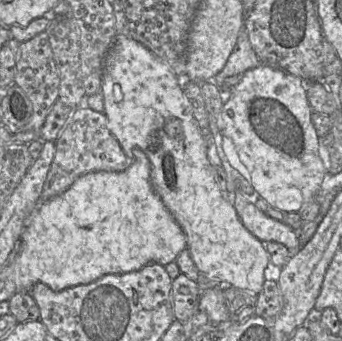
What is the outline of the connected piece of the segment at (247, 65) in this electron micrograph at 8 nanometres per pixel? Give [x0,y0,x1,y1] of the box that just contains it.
[214,26,261,87]

